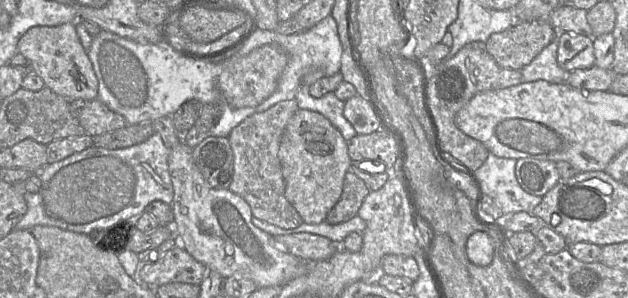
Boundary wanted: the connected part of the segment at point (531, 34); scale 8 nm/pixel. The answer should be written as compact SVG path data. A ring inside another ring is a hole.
M540 18L532 21L515 22L508 29L490 35L485 45L488 53L500 67L521 70L559 34L559 31L552 26L548 18Z

